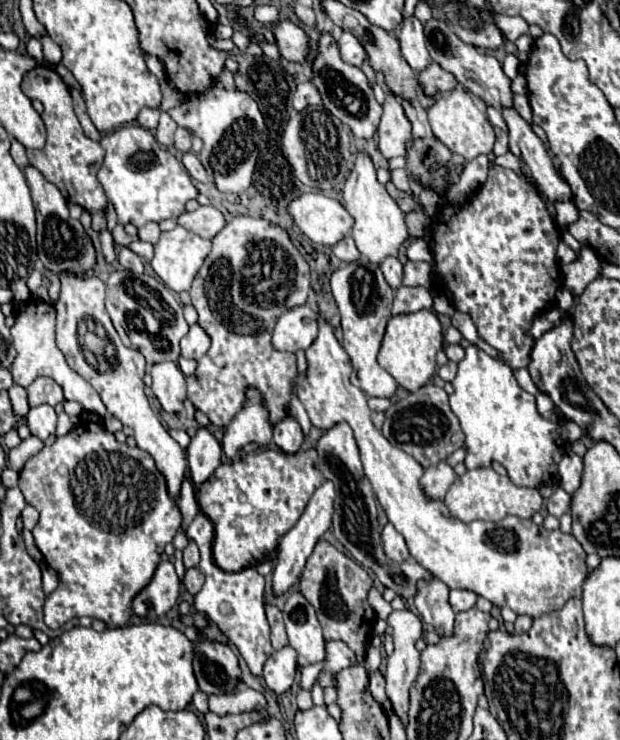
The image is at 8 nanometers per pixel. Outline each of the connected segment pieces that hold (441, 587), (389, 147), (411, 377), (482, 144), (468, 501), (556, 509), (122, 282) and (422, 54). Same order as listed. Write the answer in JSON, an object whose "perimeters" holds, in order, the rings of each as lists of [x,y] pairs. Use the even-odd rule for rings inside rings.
{"perimeters":[[[[440,579],[420,581],[414,605],[426,625],[432,625],[438,635],[454,633],[454,611],[448,603],[448,587]]],[[[392,91],[386,93],[384,113],[378,127],[378,147],[386,159],[406,155],[406,141],[412,137],[412,125],[404,115],[402,103]]],[[[422,309],[410,315],[394,315],[386,327],[378,363],[408,391],[418,391],[436,373],[436,354],[442,347],[442,325],[434,311]]],[[[454,89],[446,95],[440,95],[434,105],[428,109],[428,121],[432,127],[432,133],[436,139],[440,139],[450,151],[460,155],[464,161],[470,161],[478,157],[480,153],[490,153],[492,145],[496,141],[494,127],[486,119],[484,111],[476,105],[476,101],[470,97],[470,93],[462,89]]],[[[480,467],[480,469],[468,469],[462,477],[454,481],[448,495],[444,497],[444,503],[448,505],[450,513],[462,519],[464,523],[470,523],[474,519],[482,521],[498,521],[508,515],[516,515],[522,519],[530,519],[536,511],[540,511],[544,499],[534,487],[516,487],[506,473],[498,473],[492,467]]],[[[556,489],[554,491],[554,495],[548,499],[548,503],[546,503],[546,507],[548,507],[548,513],[550,515],[554,515],[554,517],[562,517],[564,513],[568,513],[568,509],[570,509],[570,501],[572,501],[572,497],[564,491],[564,489]]],[[[124,269],[110,273],[106,281],[106,309],[114,327],[124,329],[132,347],[136,347],[150,365],[160,361],[178,361],[180,339],[186,335],[188,327],[180,301],[160,279],[144,273],[136,275]]],[[[416,17],[404,19],[398,41],[400,41],[402,57],[412,67],[412,71],[420,73],[420,71],[424,71],[432,63],[432,59],[428,55],[428,49],[426,49],[426,39],[424,39],[422,23]]]]}

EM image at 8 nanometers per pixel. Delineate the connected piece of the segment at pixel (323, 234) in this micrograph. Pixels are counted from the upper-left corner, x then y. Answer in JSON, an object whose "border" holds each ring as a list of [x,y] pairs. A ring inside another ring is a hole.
{"border":[[[322,193],[298,197],[288,205],[288,211],[306,237],[328,247],[346,237],[354,225],[352,215],[340,205],[340,201]]]}

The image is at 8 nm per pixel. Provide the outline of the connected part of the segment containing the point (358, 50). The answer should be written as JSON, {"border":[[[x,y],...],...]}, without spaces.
{"border":[[[348,31],[342,33],[342,37],[340,37],[340,41],[338,41],[338,49],[340,49],[342,59],[344,59],[346,63],[350,63],[350,65],[360,67],[360,65],[364,63],[364,59],[366,59],[364,47],[362,47],[360,41],[358,41],[352,33],[348,33]]]}

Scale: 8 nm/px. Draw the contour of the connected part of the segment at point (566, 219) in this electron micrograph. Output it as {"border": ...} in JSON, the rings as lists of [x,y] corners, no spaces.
{"border":[[[502,109],[502,117],[504,117],[504,121],[506,121],[508,129],[510,129],[510,151],[522,161],[522,171],[524,171],[526,175],[530,175],[530,177],[536,179],[538,187],[534,187],[534,189],[536,189],[538,193],[546,195],[550,201],[554,201],[556,213],[558,213],[558,217],[556,217],[558,225],[560,225],[560,227],[568,227],[570,223],[574,223],[574,221],[578,219],[578,209],[576,209],[576,205],[574,205],[574,201],[572,201],[572,191],[570,191],[568,183],[558,175],[558,171],[556,171],[554,163],[552,163],[552,157],[550,157],[550,153],[546,151],[544,143],[542,143],[540,137],[532,131],[532,127],[518,115],[518,111],[516,111],[516,109]]]}

